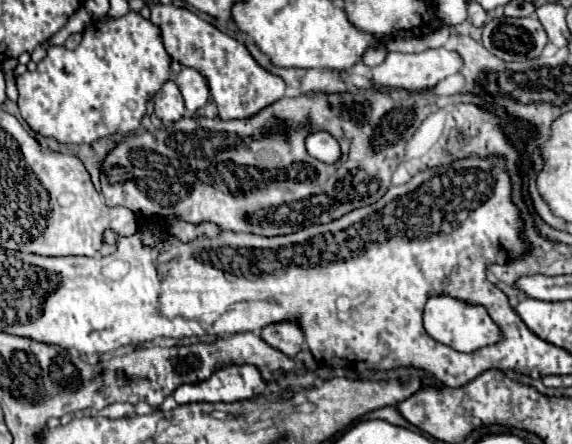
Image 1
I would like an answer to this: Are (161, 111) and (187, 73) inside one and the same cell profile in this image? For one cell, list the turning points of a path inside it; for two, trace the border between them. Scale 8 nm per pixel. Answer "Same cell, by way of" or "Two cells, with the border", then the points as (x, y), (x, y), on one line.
Two cells, with the border (174, 80), (176, 81), (176, 84), (178, 85), (180, 92), (182, 93), (188, 116)

